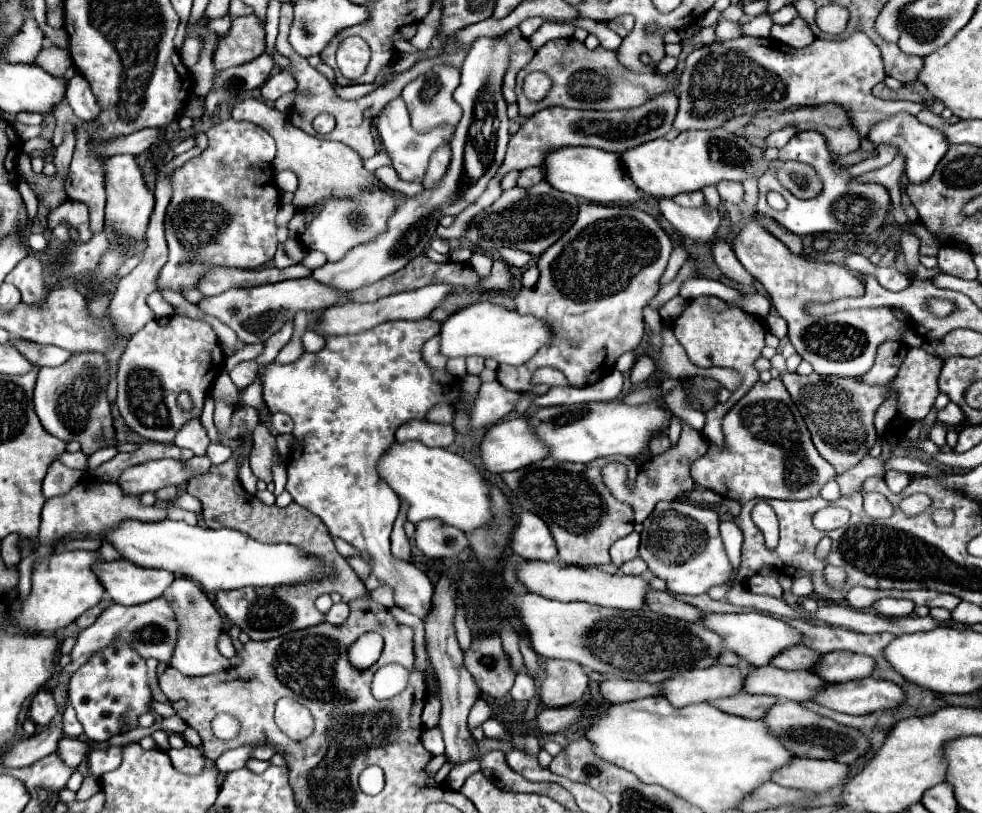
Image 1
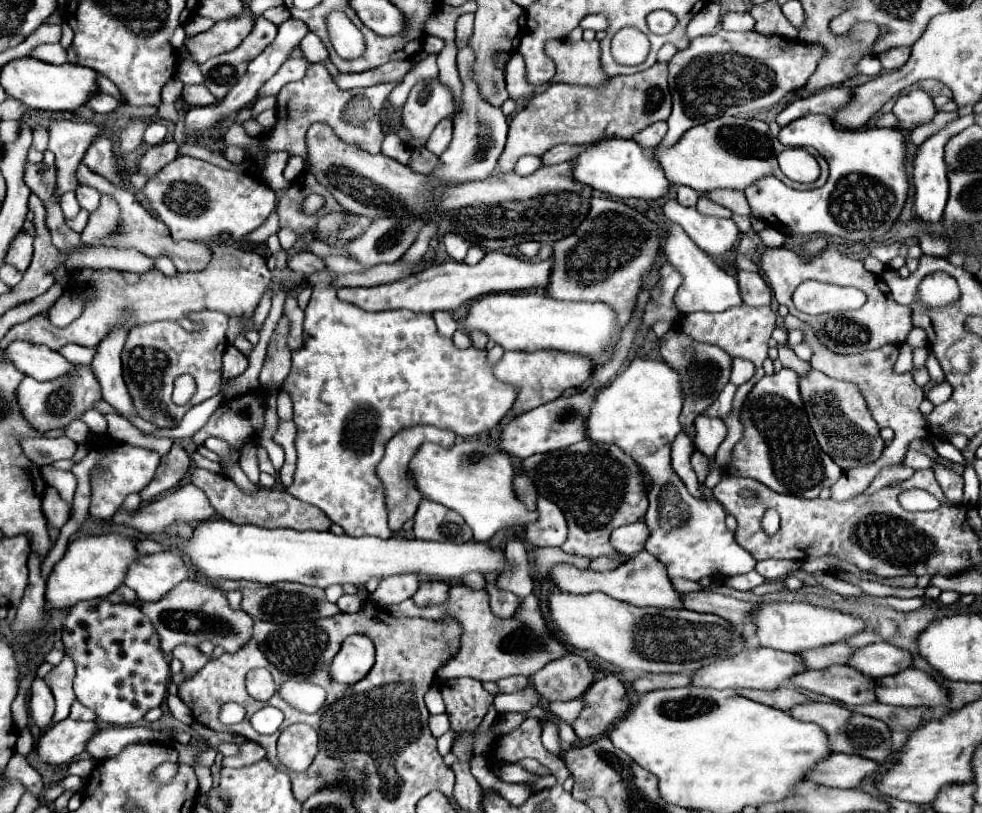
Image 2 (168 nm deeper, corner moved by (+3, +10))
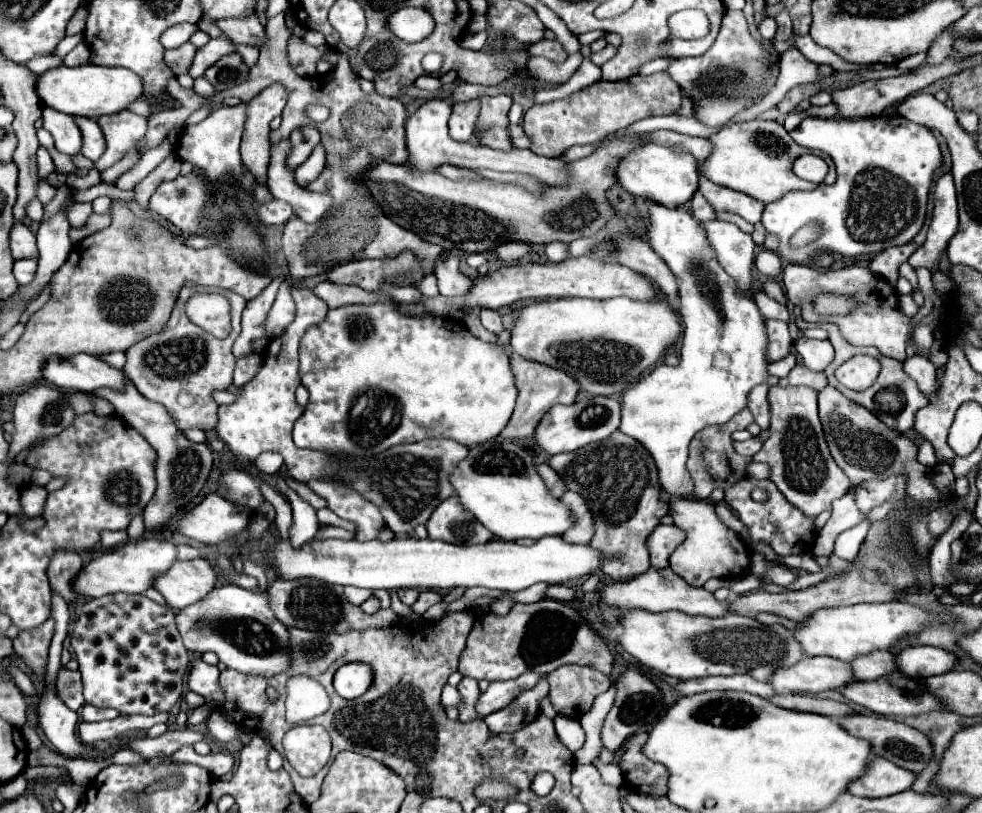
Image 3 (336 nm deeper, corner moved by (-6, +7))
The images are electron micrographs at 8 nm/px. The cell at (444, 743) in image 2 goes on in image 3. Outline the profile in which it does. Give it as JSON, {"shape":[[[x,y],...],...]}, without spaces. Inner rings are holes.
{"shape":[[[542,677],[534,689],[520,693],[508,707],[488,715],[492,733],[514,733],[538,717],[538,699],[548,695],[548,681]]]}

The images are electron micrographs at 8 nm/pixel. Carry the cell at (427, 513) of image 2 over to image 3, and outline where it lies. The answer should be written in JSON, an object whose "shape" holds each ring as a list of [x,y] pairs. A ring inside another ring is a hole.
{"shape":[[[448,497],[434,509],[432,517],[426,523],[426,529],[430,539],[440,539],[456,545],[486,543],[494,537],[484,525],[478,523],[472,513],[460,507],[456,497]]]}

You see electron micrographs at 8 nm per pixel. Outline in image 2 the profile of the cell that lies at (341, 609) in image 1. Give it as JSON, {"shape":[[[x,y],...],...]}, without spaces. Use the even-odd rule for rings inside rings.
{"shape":[[[349,594],[341,596],[339,602],[337,602],[337,606],[341,608],[341,612],[359,612],[361,604],[363,604],[363,598],[359,598],[359,596],[349,596]]]}

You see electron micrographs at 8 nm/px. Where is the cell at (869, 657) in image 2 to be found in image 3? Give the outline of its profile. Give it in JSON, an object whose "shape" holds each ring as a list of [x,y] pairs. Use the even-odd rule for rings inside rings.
{"shape":[[[906,647],[898,655],[894,655],[894,661],[898,661],[896,671],[906,673],[906,677],[926,679],[952,671],[956,655],[938,647]]]}

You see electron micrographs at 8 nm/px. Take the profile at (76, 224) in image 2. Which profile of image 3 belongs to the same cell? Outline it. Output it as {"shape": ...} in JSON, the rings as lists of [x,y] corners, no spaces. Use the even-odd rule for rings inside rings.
{"shape":[[[76,203],[76,205],[70,209],[70,213],[68,213],[70,225],[72,225],[74,229],[82,229],[92,213],[94,213],[94,211],[92,211],[92,203]]]}

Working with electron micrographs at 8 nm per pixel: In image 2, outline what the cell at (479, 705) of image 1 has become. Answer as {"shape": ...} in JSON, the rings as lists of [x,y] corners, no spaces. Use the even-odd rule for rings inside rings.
{"shape":[[[529,682],[525,686],[525,690],[521,690],[521,692],[497,696],[493,704],[495,704],[497,712],[505,714],[505,712],[527,712],[535,706],[541,706],[541,700],[539,700],[539,694],[537,694],[535,686]]]}

